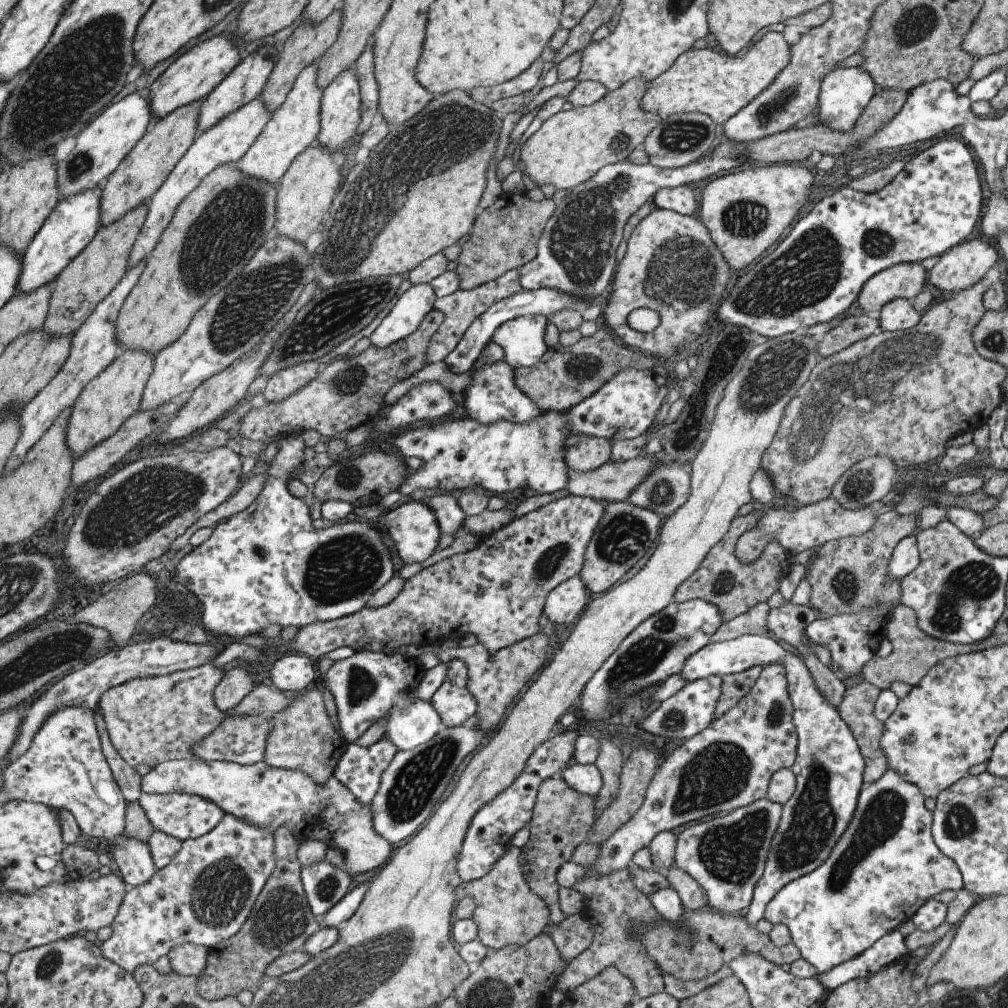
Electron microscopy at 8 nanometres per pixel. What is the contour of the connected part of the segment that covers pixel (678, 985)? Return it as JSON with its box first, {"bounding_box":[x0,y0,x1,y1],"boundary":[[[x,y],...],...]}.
{"bounding_box":[662,965,734,1002],"boundary":[[[726,965],[722,966],[722,968],[712,976],[704,978],[704,980],[682,981],[675,979],[666,972],[662,972],[662,978],[665,981],[664,991],[675,997],[679,1002],[690,996],[694,996],[694,994],[698,994],[698,992],[702,992],[706,990],[706,988],[710,988],[710,986],[720,983],[724,978],[733,975],[734,972],[732,972]]]}

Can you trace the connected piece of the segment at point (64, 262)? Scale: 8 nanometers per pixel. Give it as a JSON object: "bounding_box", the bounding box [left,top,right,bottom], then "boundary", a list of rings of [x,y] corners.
{"bounding_box":[17,181,106,294],"boundary":[[[106,181],[100,186],[72,194],[58,201],[58,206],[46,218],[21,258],[22,272],[18,278],[17,290],[22,294],[32,294],[42,286],[53,283],[58,275],[92,242],[100,224],[101,193]]]}

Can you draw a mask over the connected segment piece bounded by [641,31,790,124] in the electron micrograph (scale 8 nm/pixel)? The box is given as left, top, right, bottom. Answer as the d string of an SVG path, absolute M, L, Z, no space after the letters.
M767 32L761 40L742 56L727 55L717 49L694 46L674 60L674 64L648 82L641 107L668 118L671 114L702 113L710 116L714 124L724 124L751 100L774 82L774 78L790 62L790 45L782 33Z

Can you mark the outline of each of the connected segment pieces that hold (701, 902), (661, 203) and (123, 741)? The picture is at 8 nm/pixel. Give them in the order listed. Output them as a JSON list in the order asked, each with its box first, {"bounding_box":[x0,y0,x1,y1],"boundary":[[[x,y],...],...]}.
[{"bounding_box":[665,866,706,910],"boundary":[[[672,866],[665,875],[669,887],[678,893],[680,905],[685,910],[706,906],[706,891],[685,870]]]},{"bounding_box":[652,185,698,216],"boundary":[[[687,185],[661,188],[652,197],[652,202],[657,209],[668,209],[686,216],[696,214],[698,208],[696,196]]]},{"bounding_box":[96,662,225,768],"boundary":[[[209,662],[172,674],[135,678],[106,690],[96,708],[106,722],[114,750],[131,767],[145,764],[154,768],[169,760],[198,759],[192,754],[192,746],[210,736],[225,719],[212,696],[224,674]]]}]

